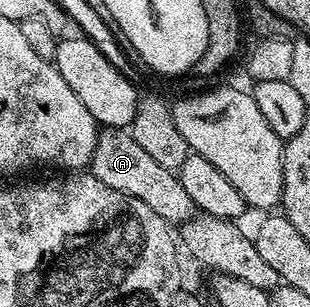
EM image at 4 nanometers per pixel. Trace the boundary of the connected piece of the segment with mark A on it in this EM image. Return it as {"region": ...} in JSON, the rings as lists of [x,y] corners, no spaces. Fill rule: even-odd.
{"region":[[[102,128],[97,135],[91,172],[99,183],[107,183],[107,187],[115,187],[115,191],[123,191],[132,197],[143,199],[155,215],[168,221],[170,226],[177,227],[194,216],[195,210],[191,203],[191,195],[183,191],[180,176],[167,167],[159,167],[139,143],[135,143],[132,132],[125,129]]]}

